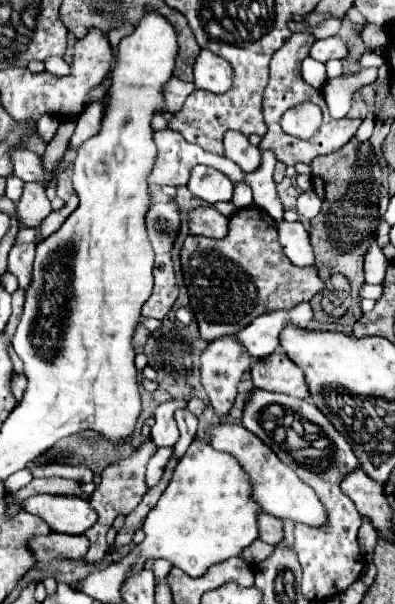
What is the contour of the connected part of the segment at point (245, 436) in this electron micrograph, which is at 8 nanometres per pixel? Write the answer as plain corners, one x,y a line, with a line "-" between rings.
219,423
217,427
211,429
209,435
211,435
211,445
215,449
233,455
241,463
241,467
249,473
253,481
255,501
259,501
265,513
277,519
291,519
293,523
305,523
315,529
327,525
327,509
317,499
315,491
303,485
303,481
295,475
295,471
289,465
285,465
265,443
259,443
259,439
251,435
251,431
235,423

